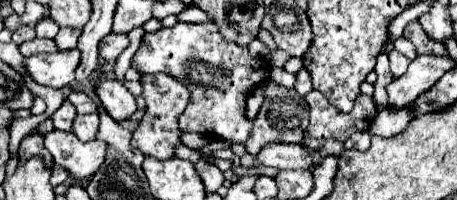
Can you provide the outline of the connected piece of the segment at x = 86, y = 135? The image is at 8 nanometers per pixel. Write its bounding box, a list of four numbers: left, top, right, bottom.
[73,114,99,142]

